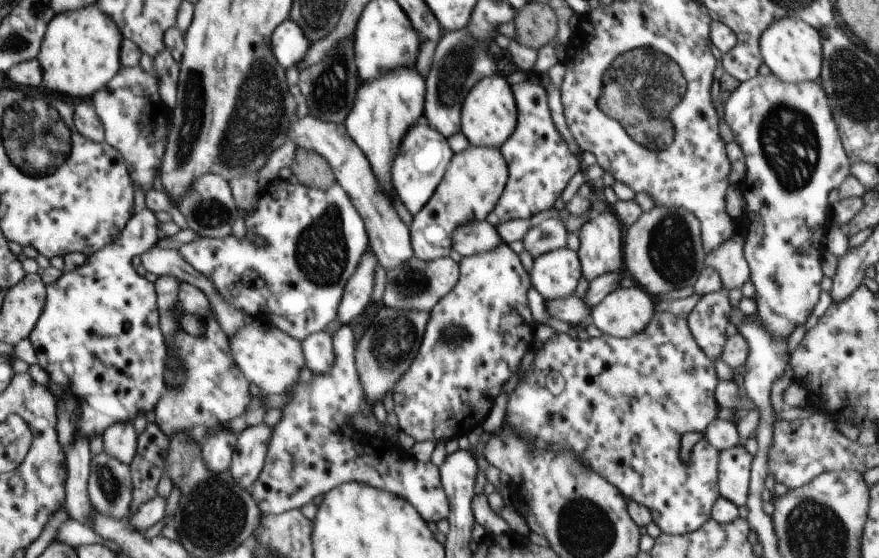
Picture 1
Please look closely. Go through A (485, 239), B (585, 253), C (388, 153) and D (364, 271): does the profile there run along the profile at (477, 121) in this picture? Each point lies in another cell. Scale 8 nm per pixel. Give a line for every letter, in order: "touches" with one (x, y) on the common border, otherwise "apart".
A: apart
B: apart
C: apart
D: apart

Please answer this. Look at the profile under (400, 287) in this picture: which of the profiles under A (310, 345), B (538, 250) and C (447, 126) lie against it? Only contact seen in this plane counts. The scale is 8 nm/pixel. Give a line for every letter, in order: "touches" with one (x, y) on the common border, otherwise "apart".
A: apart
B: apart
C: apart

